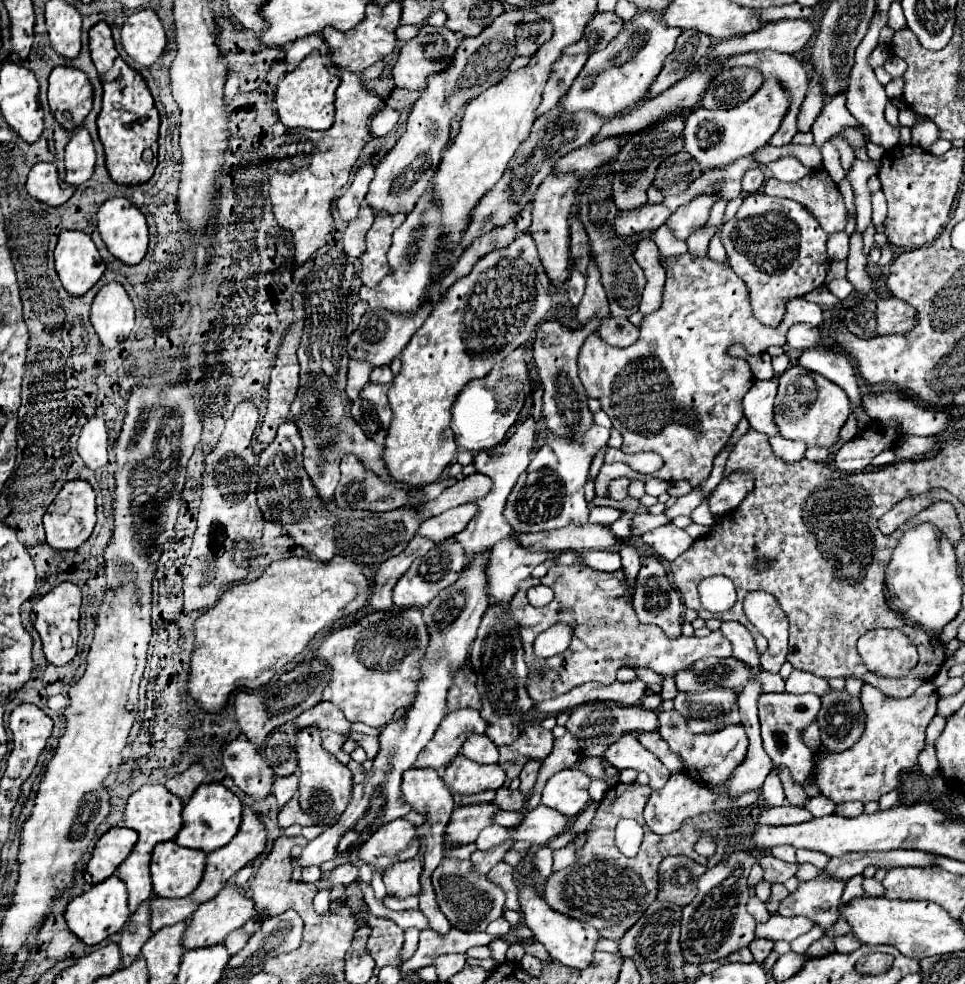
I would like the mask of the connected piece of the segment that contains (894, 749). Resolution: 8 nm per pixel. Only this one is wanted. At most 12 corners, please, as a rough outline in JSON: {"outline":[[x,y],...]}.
{"outline":[[871,684],[865,732],[841,754],[815,754],[813,778],[835,804],[867,804],[917,764],[939,694],[905,700]]}

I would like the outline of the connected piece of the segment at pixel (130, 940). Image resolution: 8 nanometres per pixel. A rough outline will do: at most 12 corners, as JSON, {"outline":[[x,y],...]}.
{"outline":[[151,900],[121,930],[123,966],[129,966],[151,936]]}

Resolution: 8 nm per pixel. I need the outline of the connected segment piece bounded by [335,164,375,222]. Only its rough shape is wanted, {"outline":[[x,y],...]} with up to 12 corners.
{"outline":[[365,164],[353,184],[335,200],[345,222],[359,212],[375,168]]}

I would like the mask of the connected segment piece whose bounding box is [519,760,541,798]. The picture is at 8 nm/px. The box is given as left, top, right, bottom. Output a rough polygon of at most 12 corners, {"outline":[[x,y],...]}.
{"outline":[[529,760],[519,774],[521,790],[529,798],[529,790],[537,780],[539,760]]}

